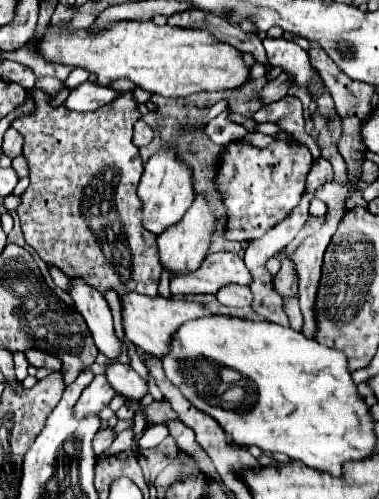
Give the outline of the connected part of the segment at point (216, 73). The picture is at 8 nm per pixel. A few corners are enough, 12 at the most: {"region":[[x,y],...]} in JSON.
{"region":[[51,24],[39,52],[169,98],[241,88],[207,30]]}

